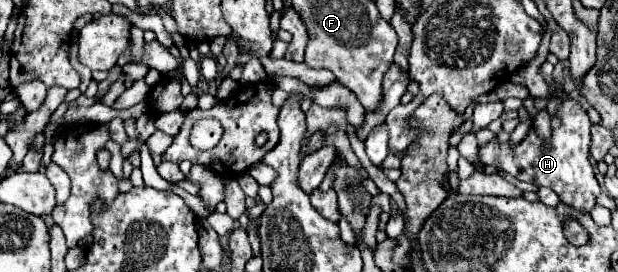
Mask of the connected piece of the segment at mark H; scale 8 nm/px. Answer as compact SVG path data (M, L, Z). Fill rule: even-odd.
M560 97L558 111L550 115L552 135L546 143L542 143L538 133L530 129L530 133L518 145L510 145L510 141L488 141L484 147L480 147L480 161L512 175L518 181L550 187L564 203L572 205L574 209L590 211L596 205L596 197L600 193L600 185L594 177L594 167L588 155L590 127L592 123L584 107L570 97Z

